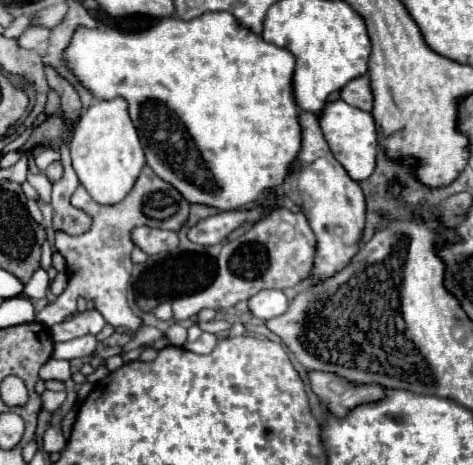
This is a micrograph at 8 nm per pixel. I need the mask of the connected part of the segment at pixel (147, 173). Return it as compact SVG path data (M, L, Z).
M148 166L142 168L142 174L138 176L134 188L128 192L128 196L118 204L98 204L92 200L92 196L86 192L84 186L78 186L72 194L70 204L74 208L82 208L92 216L92 228L86 234L70 236L66 232L56 232L56 248L66 258L66 272L68 272L68 286L66 290L56 298L56 302L48 304L44 310L36 314L36 320L54 326L60 324L64 318L72 316L76 312L78 296L86 300L96 302L96 310L104 316L108 324L114 328L130 328L136 330L140 326L138 316L132 314L132 310L126 304L126 286L132 272L132 260L130 252L134 250L132 244L132 230L138 226L150 226L150 228L166 228L166 230L180 230L184 222L188 220L190 204L182 198L174 186L158 178Z

